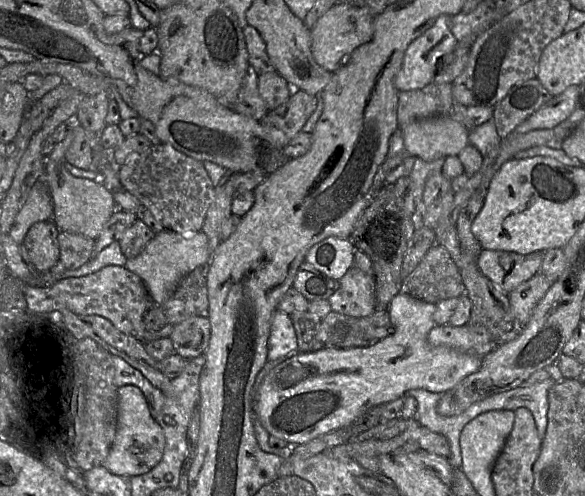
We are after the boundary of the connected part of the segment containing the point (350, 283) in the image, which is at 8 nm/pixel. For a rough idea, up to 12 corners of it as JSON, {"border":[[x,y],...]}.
{"border":[[369,257],[353,262],[328,298],[333,311],[363,318],[375,311]]}

